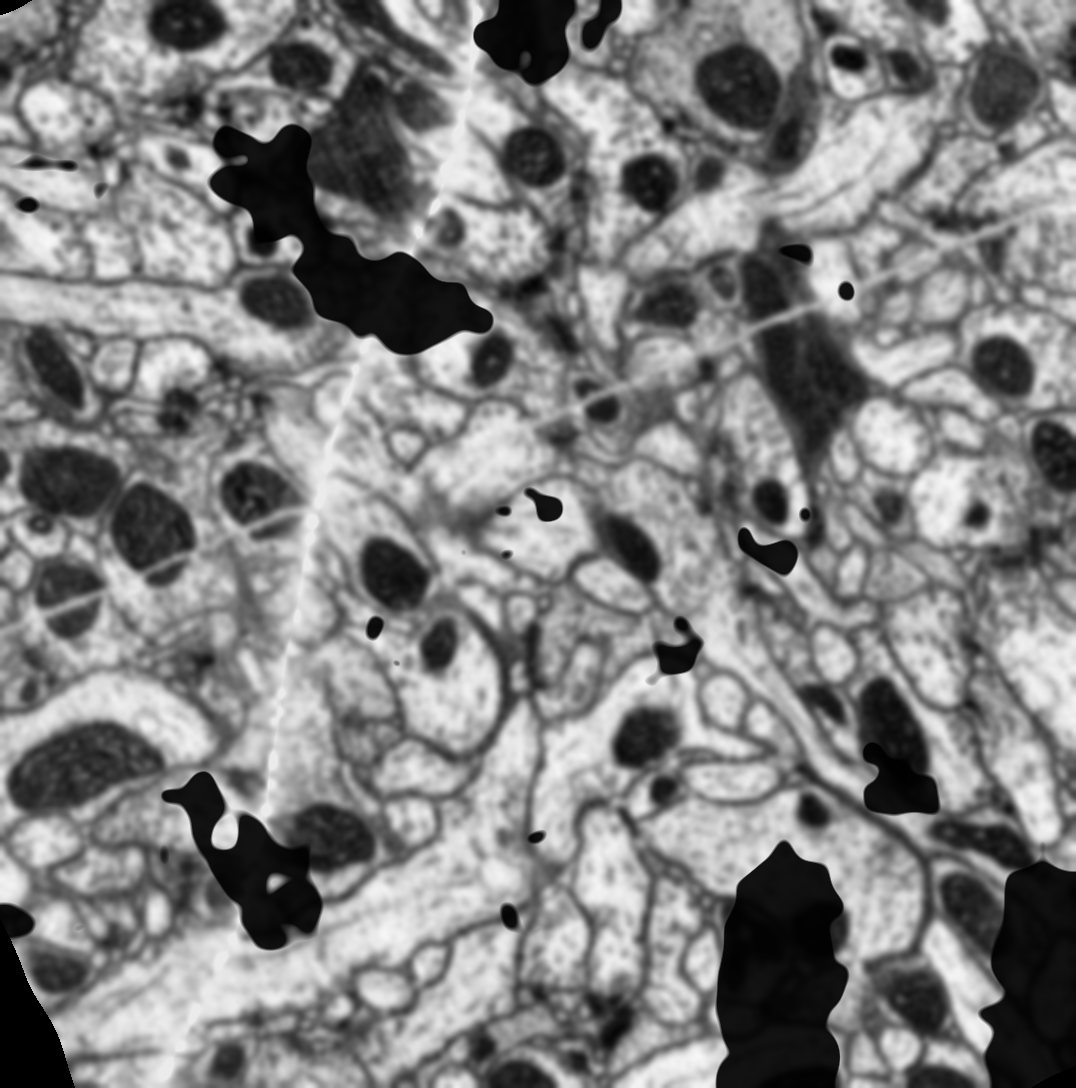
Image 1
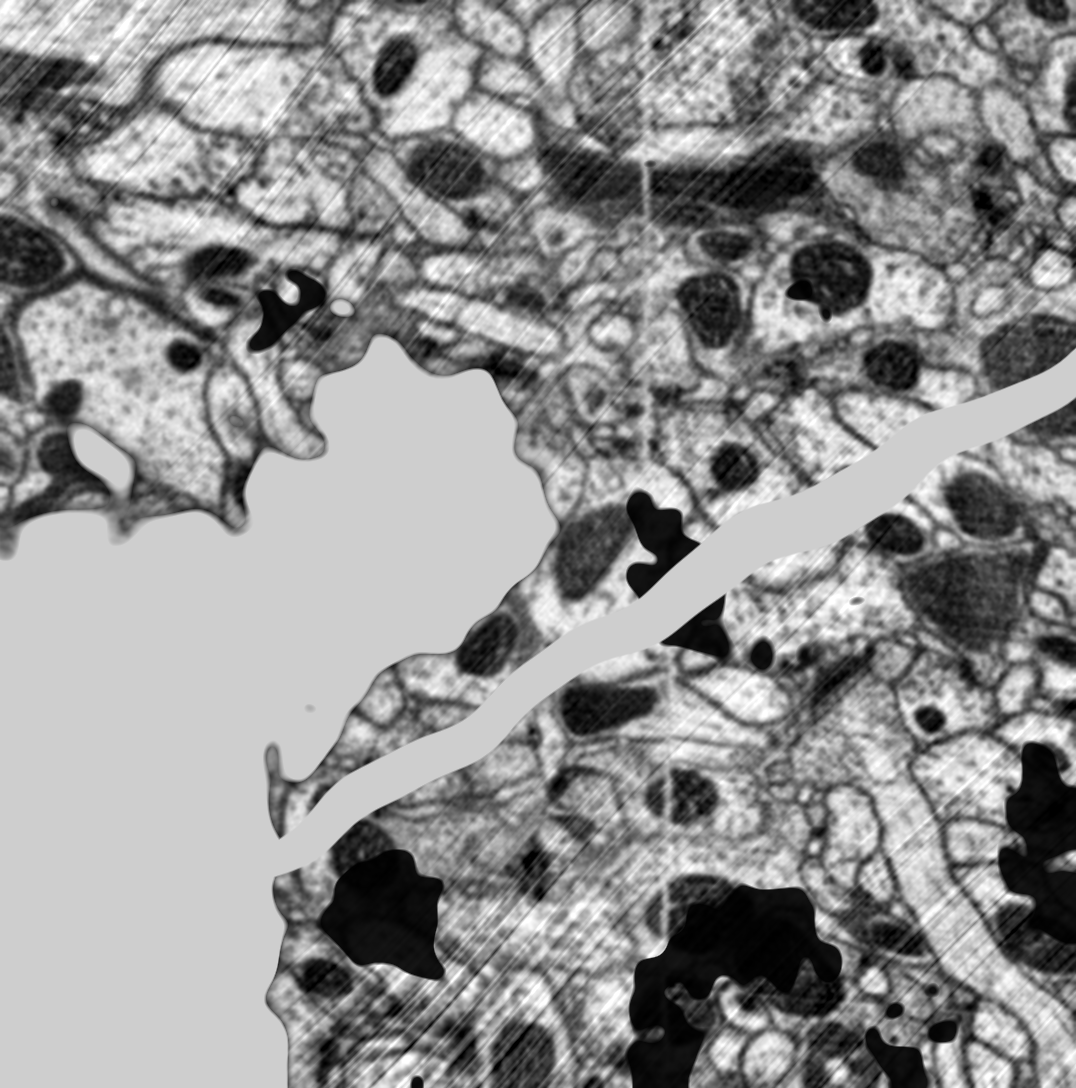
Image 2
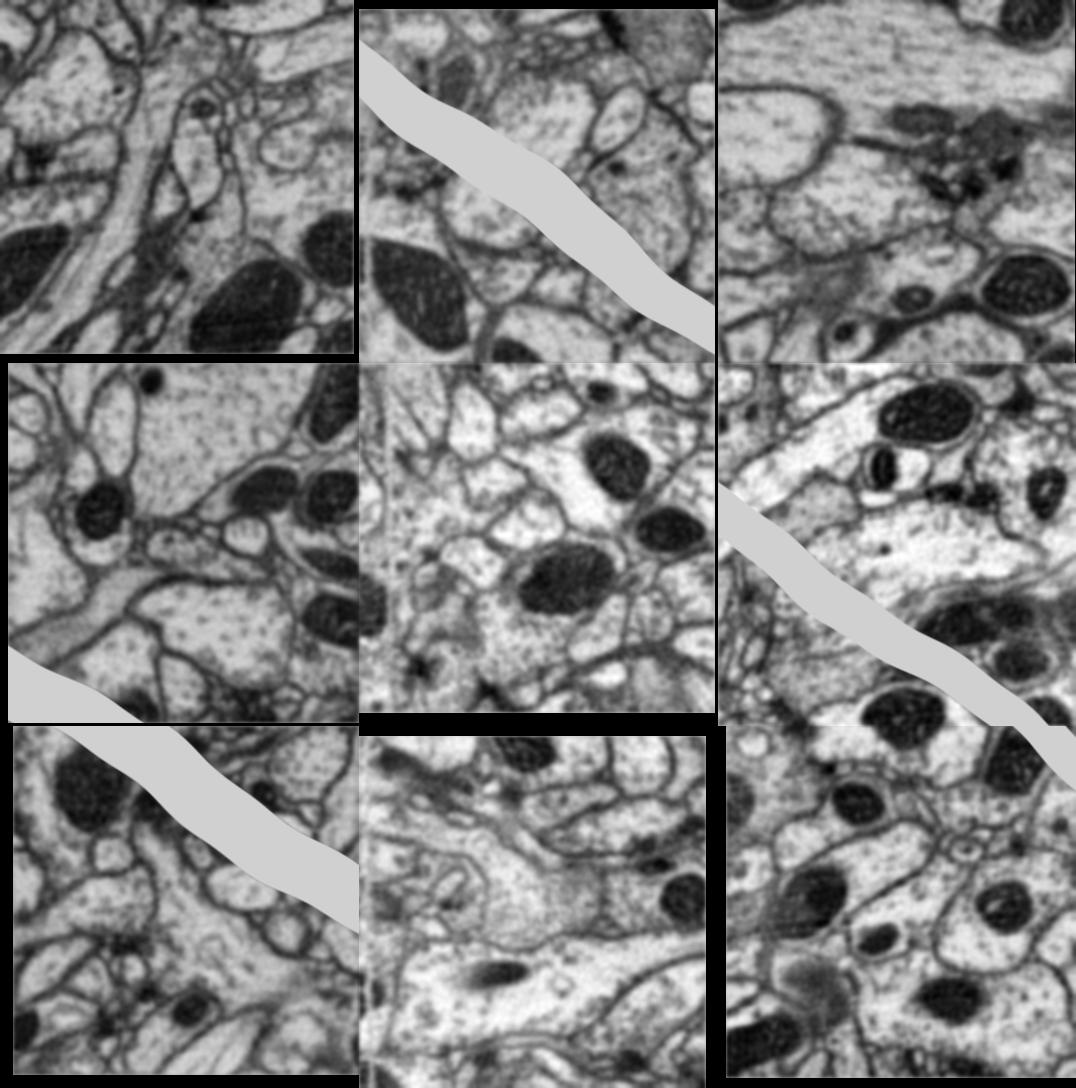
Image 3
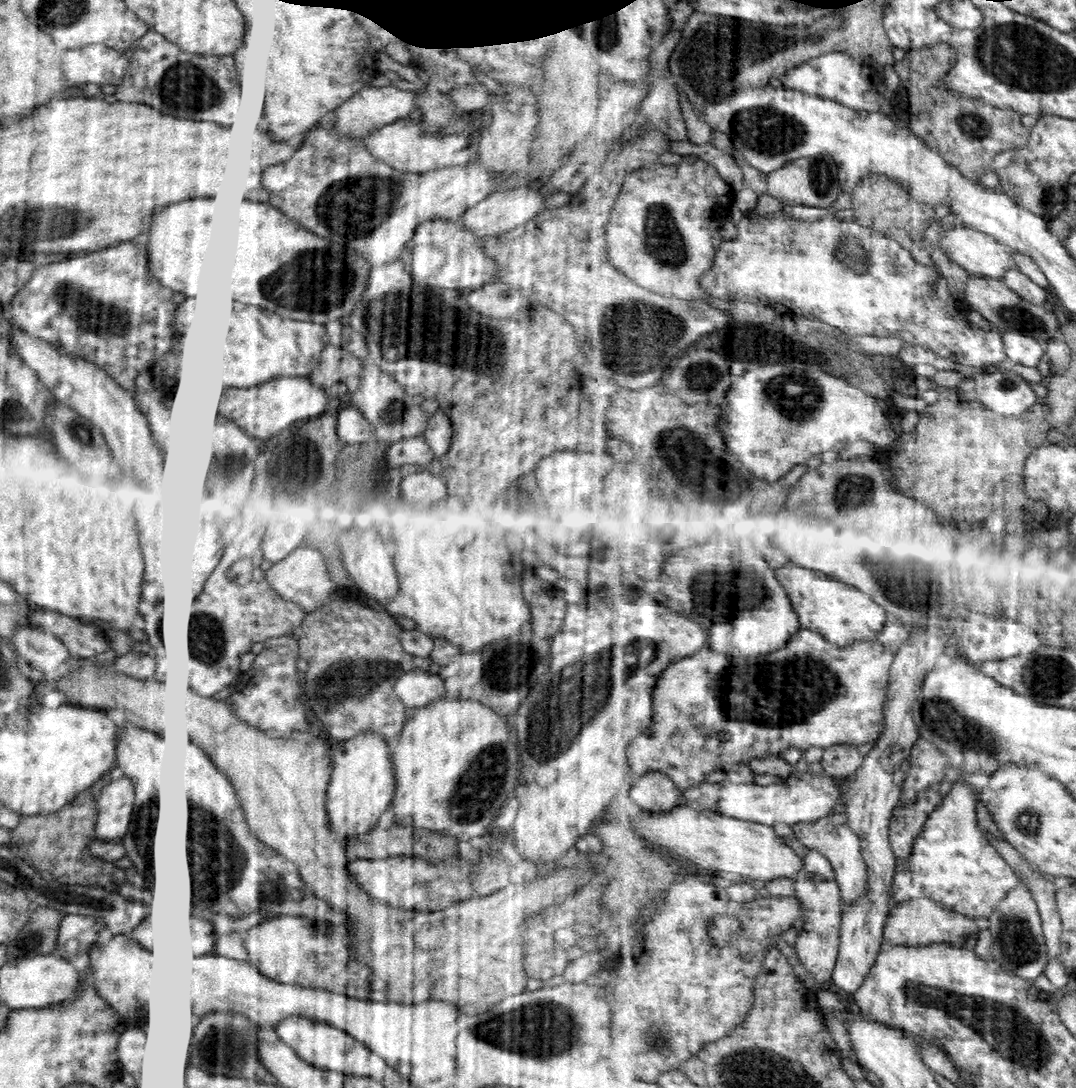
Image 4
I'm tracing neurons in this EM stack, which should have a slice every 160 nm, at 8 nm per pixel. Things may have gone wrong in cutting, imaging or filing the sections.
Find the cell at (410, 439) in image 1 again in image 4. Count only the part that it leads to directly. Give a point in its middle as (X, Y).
(657, 793)

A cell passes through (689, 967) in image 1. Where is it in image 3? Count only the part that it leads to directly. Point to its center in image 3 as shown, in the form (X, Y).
(249, 535)

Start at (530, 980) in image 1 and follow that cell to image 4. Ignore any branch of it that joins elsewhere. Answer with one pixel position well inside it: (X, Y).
(114, 804)

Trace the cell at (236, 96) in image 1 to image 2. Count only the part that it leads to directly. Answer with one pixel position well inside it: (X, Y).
(1015, 695)

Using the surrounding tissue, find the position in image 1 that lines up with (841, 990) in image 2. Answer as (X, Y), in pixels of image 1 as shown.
(20, 431)

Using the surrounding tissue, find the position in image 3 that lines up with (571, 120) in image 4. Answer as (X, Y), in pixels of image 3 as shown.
(408, 370)

